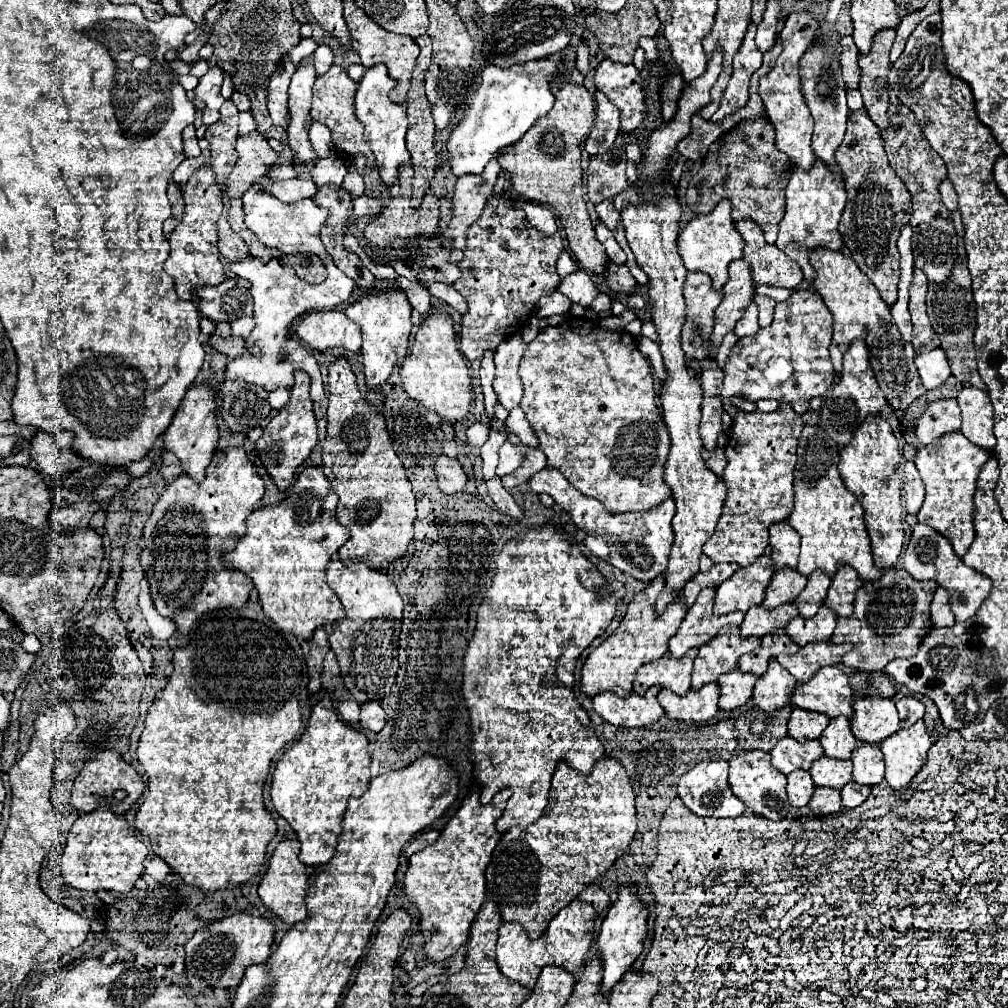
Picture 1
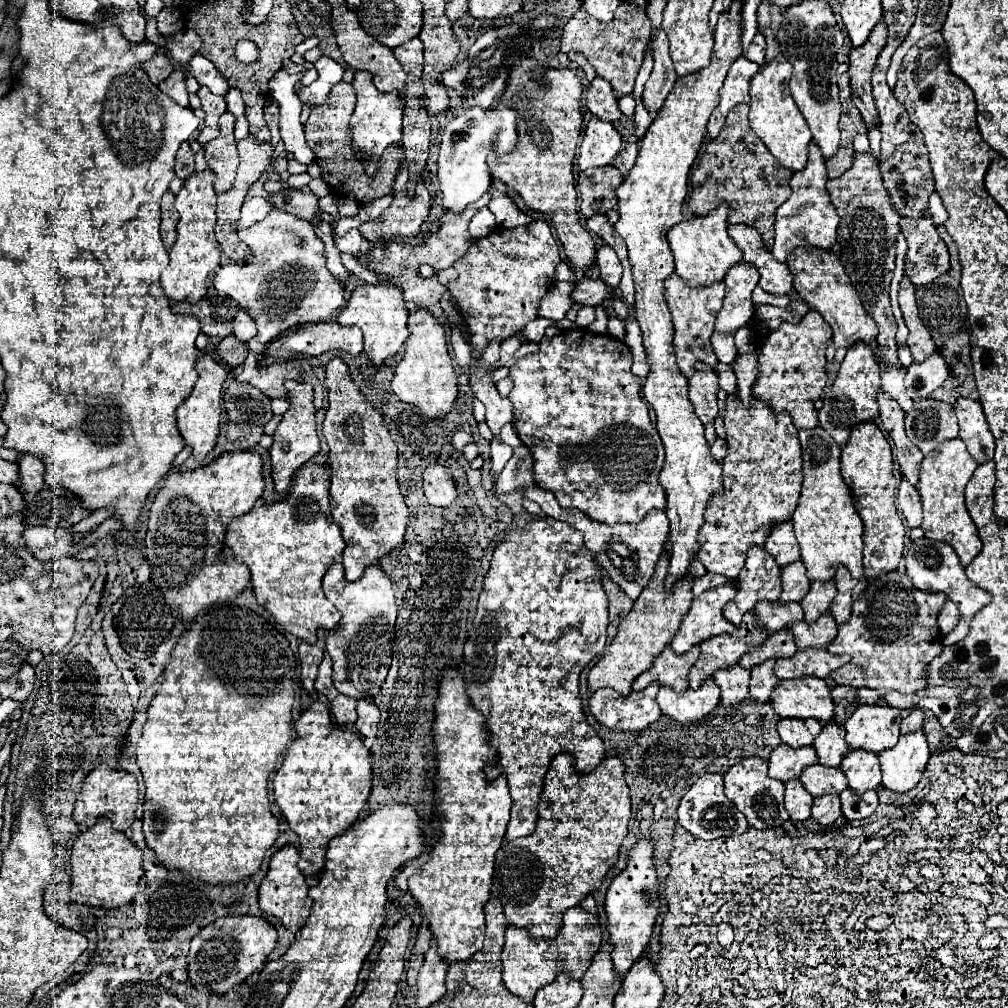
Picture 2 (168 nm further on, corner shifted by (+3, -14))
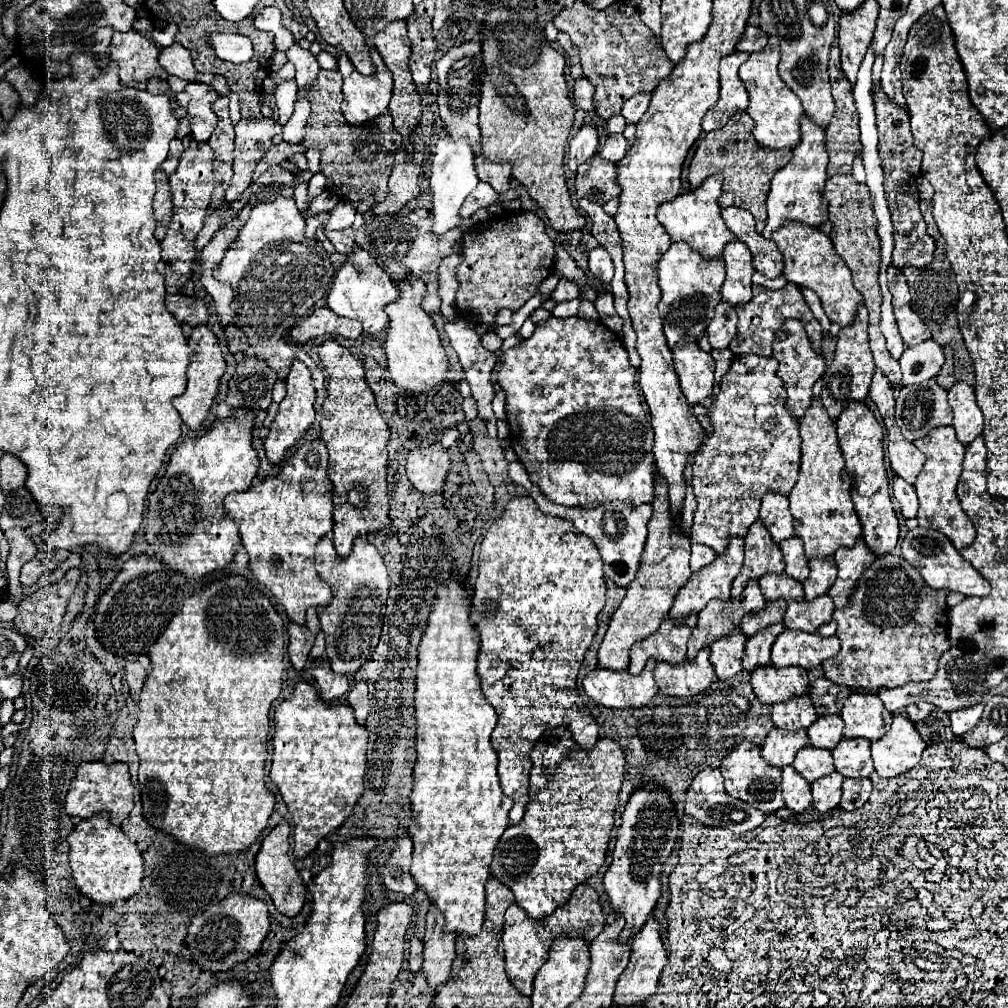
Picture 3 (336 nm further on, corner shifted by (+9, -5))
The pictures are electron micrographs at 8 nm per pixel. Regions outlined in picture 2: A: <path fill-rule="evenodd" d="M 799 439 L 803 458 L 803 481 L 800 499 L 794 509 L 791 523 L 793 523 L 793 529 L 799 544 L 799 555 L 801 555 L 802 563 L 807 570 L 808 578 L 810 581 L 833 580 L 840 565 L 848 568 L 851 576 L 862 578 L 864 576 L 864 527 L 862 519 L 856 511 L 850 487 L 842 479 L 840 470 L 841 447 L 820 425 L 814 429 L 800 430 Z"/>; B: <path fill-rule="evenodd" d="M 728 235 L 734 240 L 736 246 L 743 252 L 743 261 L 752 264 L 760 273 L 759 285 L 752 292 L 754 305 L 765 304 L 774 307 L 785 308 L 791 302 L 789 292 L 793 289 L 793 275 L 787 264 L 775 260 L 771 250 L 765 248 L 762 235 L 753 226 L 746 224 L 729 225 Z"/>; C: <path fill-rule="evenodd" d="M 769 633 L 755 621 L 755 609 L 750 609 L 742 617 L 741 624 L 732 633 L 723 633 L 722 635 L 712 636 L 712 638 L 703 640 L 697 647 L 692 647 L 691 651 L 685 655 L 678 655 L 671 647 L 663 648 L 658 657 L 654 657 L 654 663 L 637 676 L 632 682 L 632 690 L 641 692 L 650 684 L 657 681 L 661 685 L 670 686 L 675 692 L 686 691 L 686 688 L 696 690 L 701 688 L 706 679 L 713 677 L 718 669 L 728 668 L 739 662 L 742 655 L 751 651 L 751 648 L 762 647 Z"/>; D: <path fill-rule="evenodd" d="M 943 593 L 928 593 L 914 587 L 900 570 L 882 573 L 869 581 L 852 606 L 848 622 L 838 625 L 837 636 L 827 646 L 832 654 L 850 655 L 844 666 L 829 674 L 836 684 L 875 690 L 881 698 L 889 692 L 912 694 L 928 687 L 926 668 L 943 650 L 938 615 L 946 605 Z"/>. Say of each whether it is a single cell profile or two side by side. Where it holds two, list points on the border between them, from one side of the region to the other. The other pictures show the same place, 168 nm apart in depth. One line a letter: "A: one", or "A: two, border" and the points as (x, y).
A: one
B: two, border (758, 285), (765, 291), (774, 294), (787, 294)
C: two, border (699, 646), (698, 657), (688, 671), (689, 687)
D: one

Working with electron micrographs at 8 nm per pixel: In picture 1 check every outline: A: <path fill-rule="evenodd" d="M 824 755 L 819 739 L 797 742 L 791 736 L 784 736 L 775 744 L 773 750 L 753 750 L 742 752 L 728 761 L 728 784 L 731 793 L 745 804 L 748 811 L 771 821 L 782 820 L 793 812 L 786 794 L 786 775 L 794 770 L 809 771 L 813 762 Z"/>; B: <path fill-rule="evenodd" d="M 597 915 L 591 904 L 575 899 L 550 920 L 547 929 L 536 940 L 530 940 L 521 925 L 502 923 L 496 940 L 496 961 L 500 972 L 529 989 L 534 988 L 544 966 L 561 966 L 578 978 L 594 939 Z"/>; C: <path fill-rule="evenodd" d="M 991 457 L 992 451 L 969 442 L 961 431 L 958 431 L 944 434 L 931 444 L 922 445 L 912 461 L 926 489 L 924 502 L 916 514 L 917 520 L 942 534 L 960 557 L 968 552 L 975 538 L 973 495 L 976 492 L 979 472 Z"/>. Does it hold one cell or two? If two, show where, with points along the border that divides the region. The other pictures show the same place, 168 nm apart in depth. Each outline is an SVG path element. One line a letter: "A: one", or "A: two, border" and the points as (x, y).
A: two, border (770, 752), (770, 762), (785, 775)
B: one
C: one

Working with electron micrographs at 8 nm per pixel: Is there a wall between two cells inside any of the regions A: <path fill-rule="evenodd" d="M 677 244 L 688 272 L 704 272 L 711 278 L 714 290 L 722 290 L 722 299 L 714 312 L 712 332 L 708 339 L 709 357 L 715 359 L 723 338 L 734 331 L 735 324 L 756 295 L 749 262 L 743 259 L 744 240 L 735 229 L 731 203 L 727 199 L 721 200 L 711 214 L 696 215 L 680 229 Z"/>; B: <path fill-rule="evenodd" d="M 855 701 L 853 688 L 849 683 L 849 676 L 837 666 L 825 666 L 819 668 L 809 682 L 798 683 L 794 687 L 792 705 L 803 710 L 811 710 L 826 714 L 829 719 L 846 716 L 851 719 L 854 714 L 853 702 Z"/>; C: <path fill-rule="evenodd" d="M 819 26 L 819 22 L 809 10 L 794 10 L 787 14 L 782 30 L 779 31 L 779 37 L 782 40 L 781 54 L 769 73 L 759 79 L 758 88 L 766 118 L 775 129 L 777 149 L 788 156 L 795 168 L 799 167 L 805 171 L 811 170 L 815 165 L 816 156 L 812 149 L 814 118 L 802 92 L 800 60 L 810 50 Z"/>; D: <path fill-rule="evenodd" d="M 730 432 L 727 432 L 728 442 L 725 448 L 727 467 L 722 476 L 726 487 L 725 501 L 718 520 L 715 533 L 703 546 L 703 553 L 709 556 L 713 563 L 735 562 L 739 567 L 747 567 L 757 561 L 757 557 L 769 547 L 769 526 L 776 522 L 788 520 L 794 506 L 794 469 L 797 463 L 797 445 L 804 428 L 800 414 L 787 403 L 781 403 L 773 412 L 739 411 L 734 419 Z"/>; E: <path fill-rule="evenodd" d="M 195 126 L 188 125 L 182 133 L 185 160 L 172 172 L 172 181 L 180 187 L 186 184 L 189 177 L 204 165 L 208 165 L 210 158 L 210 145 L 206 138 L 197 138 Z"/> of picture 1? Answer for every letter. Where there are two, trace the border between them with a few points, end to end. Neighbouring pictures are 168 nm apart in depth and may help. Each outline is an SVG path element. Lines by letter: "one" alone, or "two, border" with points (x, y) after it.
A: two, border (742, 258), (735, 259), (727, 267), (727, 278), (722, 289)
B: one
C: one
D: one
E: two, border (199, 140), (200, 152), (195, 156), (185, 157)

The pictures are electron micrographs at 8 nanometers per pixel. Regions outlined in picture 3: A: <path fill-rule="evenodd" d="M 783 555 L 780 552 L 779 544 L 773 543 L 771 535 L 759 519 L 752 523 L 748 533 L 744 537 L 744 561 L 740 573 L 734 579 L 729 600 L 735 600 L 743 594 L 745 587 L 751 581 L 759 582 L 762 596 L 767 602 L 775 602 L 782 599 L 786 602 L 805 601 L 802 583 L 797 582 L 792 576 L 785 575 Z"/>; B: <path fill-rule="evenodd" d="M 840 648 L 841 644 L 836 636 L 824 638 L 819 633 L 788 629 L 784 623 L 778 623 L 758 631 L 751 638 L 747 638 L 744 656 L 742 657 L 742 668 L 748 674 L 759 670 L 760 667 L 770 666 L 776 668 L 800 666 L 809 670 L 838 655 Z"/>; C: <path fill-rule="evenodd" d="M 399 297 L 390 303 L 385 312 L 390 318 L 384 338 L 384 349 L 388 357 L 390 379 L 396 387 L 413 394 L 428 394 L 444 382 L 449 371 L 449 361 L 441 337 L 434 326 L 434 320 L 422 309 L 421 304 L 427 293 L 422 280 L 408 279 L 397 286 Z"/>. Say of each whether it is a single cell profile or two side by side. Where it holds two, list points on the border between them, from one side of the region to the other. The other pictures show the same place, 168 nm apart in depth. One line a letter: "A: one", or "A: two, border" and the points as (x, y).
A: two, border (783, 572), (767, 573), (759, 581)
B: two, border (786, 627), (777, 636), (770, 649), (770, 662), (772, 665)
C: one

